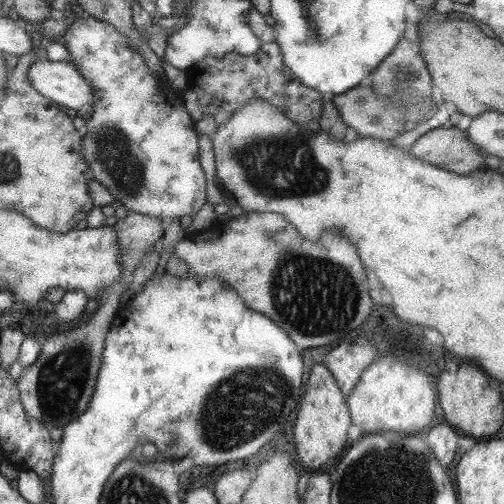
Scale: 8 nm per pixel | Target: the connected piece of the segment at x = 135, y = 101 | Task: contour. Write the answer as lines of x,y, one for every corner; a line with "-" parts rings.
75,20
71,23
65,36
62,36
60,40
70,57
67,62
73,64
83,79
91,85
91,92
94,95
94,102
91,104
93,113
89,119
85,120
83,127
82,152
85,155
86,163
91,169
93,178
100,182
115,197
115,205
121,204
127,211
159,218
164,223
172,218
179,218
185,215
192,216
205,204
205,176
203,176
203,170
199,168
199,158
197,158
197,132
193,130
193,122
189,120
185,108
169,108
167,100
171,96
175,98
175,94
171,94
167,88
163,88
163,90
155,88
155,81
159,83
159,80
155,80
154,73
147,68
142,54
135,52
135,48
131,48
131,42
127,41
126,37
123,37
118,31
114,25
107,24
106,21
79,22

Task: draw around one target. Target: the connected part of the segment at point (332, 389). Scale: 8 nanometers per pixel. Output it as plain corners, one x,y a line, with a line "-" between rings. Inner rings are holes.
315,364
307,376
307,388
304,388
303,399
299,403
299,411
295,424
293,424
293,440
297,450
296,462
307,470
317,470
319,466
325,466
331,458
345,446
345,432
349,428
349,412
345,406
345,400
341,396
341,388
330,372
323,364

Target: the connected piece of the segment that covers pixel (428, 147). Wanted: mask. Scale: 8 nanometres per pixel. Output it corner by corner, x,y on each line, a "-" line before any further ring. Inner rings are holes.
455,126
447,129
436,127
425,132
408,147
407,152
411,156
417,156
419,160
425,160
427,164
438,165
439,168
449,169
460,175
468,175
472,170
481,170
479,166
485,164
484,156
477,154
476,151
473,152
473,144
468,140
466,132
455,128

